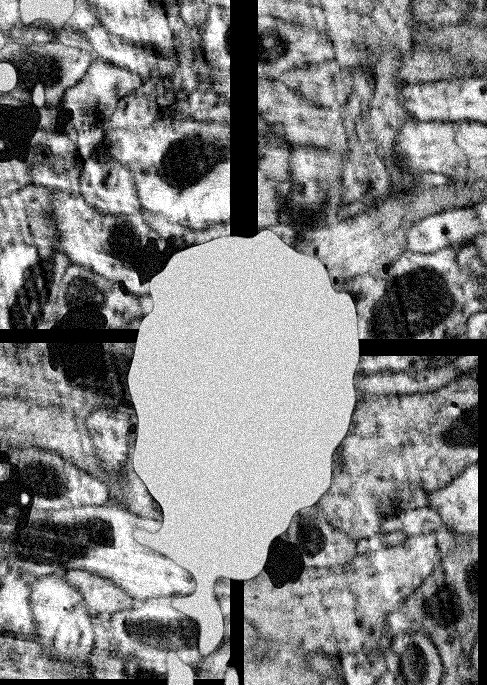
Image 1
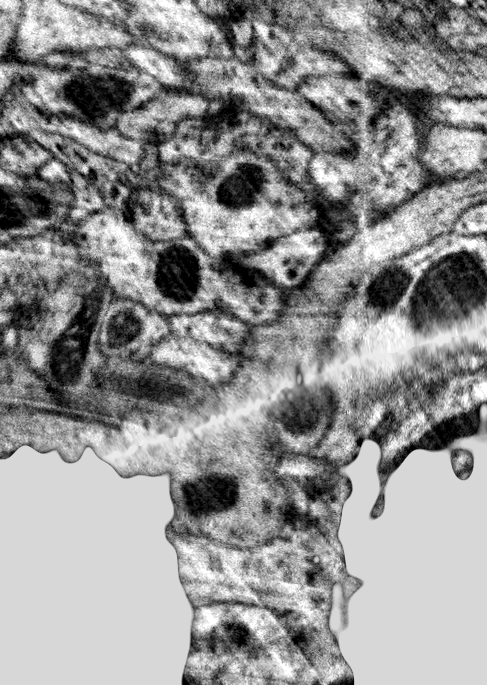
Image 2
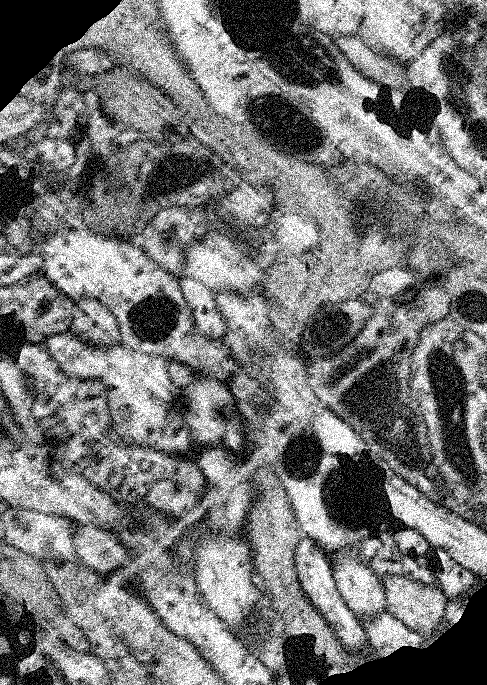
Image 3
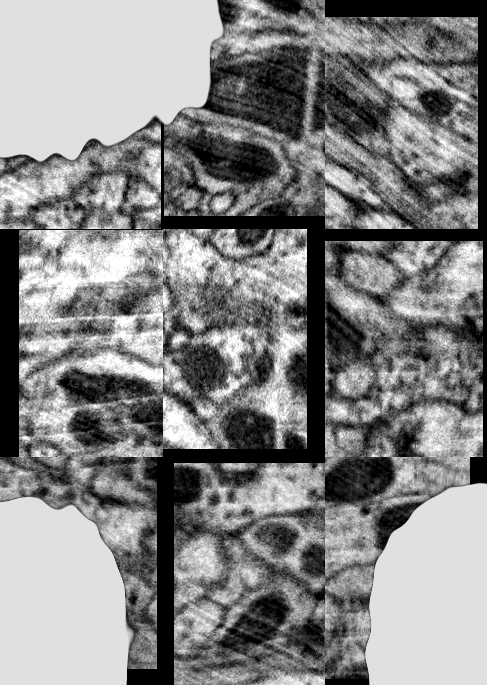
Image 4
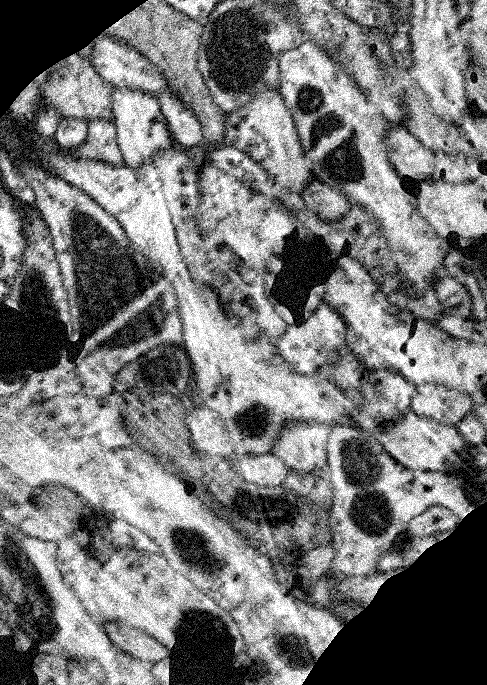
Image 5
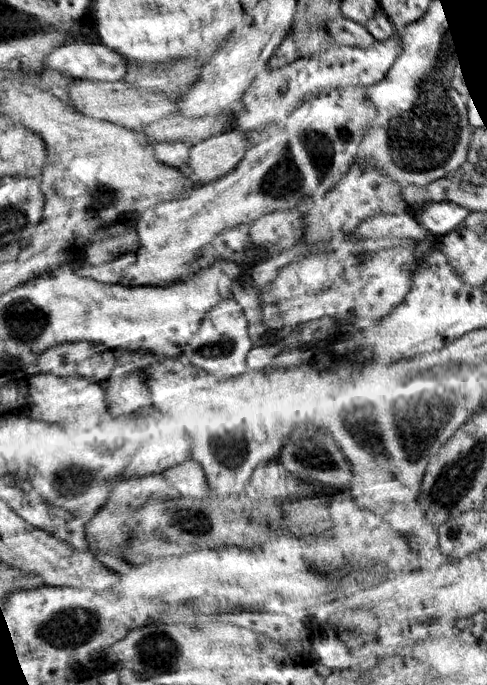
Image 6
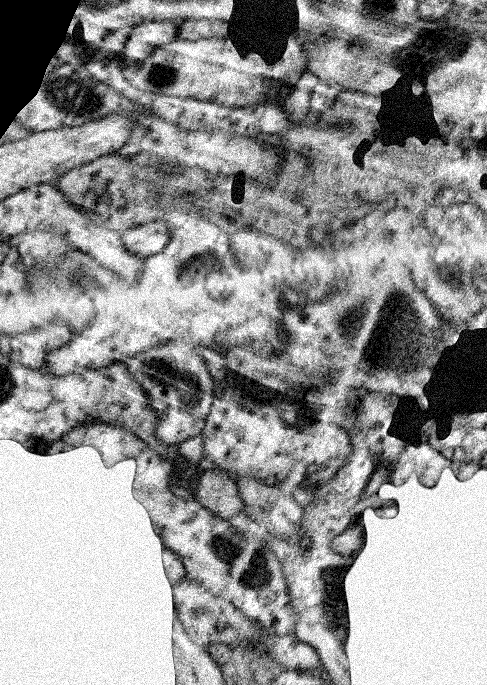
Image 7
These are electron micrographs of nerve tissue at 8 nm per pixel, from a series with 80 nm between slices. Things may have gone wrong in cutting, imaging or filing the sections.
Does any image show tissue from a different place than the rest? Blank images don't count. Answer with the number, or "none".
none

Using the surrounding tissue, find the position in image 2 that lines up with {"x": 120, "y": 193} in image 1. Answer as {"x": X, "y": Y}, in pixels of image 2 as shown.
{"x": 174, "y": 220}

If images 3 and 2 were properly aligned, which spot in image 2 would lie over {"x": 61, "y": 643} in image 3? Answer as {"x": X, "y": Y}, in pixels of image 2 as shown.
{"x": 381, "y": 2}

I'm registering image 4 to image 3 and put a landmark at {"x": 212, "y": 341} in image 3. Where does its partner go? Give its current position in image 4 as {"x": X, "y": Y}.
{"x": 94, "y": 489}

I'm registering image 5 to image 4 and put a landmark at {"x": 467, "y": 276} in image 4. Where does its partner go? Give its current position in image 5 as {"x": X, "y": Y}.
{"x": 474, "y": 209}

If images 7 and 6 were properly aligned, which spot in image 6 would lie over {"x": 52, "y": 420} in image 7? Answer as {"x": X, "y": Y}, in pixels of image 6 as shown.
{"x": 89, "y": 292}

